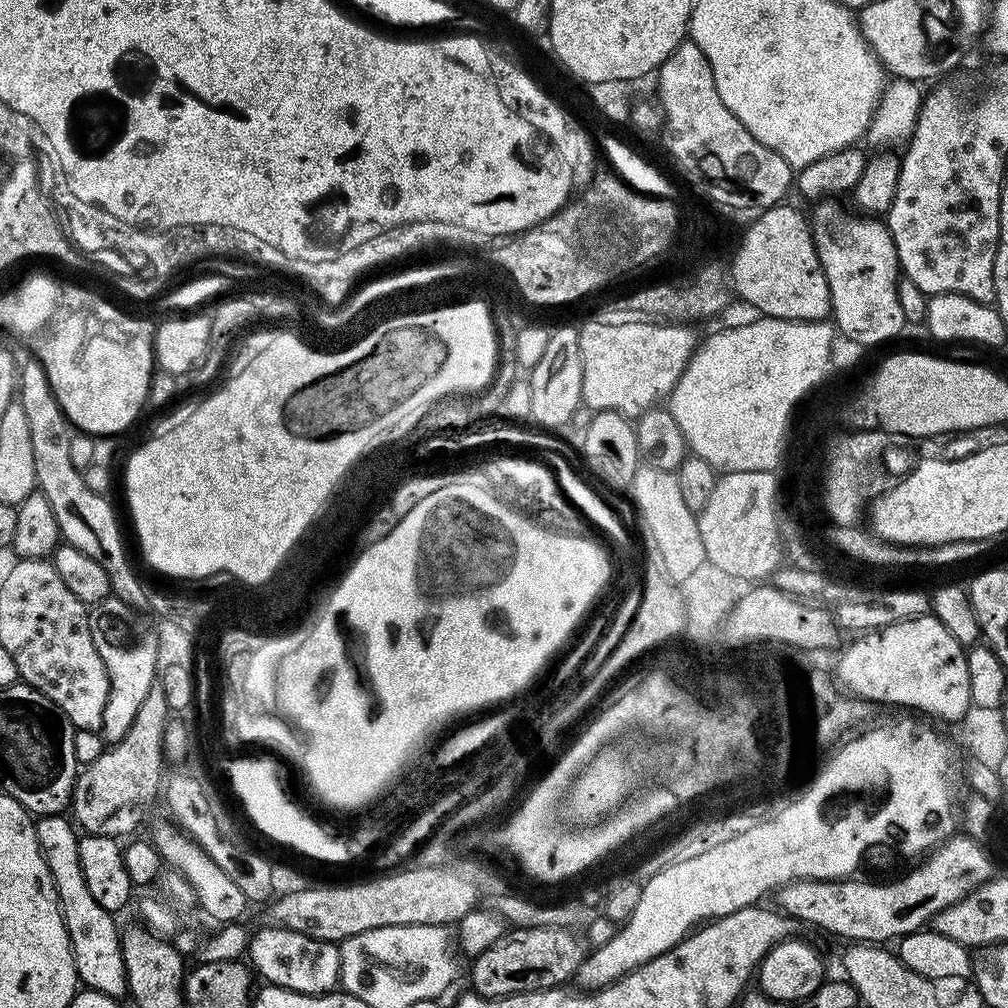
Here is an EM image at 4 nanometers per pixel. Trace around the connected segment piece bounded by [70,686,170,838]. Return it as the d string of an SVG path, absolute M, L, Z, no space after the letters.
M152 686L150 689L152 696L146 696L142 706L138 706L138 714L134 714L130 730L126 730L119 742L105 747L98 762L90 762L77 775L70 812L75 823L81 829L84 827L83 831L89 836L131 837L131 832L147 818L152 803L161 795L166 766L163 732L170 719L170 709L166 702L166 690L160 692L160 688Z

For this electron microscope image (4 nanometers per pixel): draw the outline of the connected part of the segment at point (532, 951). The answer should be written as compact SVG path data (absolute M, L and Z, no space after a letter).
M517 928L505 931L494 946L486 946L471 961L471 991L486 999L513 996L523 992L541 992L567 985L582 966L586 944L571 928Z

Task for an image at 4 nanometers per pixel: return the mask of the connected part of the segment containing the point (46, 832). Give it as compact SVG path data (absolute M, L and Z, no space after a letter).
M64 814L42 816L35 821L35 826L38 846L54 878L54 886L60 899L60 909L64 912L64 925L72 943L77 981L85 989L94 992L117 998L127 997L128 979L124 965L122 932L116 929L117 917L111 912L102 910L102 906L98 906L97 900L90 895L90 890L86 887L86 878L82 874L82 862L78 862L80 836L73 821Z

